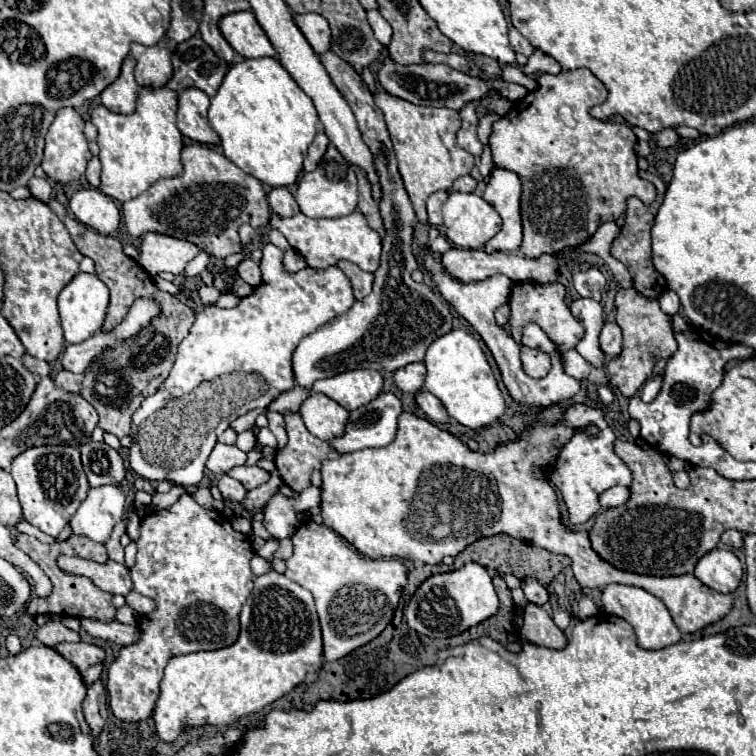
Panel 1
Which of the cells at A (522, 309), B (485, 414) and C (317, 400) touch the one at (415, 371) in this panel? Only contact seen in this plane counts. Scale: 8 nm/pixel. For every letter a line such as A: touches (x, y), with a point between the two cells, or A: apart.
A: apart
B: touches (425, 374)
C: apart

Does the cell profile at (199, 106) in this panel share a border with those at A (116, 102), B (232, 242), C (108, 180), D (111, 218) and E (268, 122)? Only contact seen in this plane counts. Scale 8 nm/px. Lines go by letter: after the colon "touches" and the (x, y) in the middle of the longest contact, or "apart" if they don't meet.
A: apart
B: touches (202, 143)
C: touches (176, 118)
D: apart
E: touches (210, 125)

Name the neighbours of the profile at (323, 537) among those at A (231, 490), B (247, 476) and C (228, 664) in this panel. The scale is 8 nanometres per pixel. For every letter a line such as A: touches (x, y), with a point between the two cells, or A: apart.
A: apart
B: apart
C: touches (315, 609)

